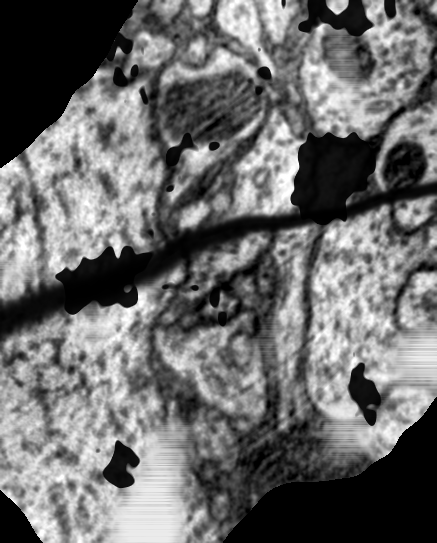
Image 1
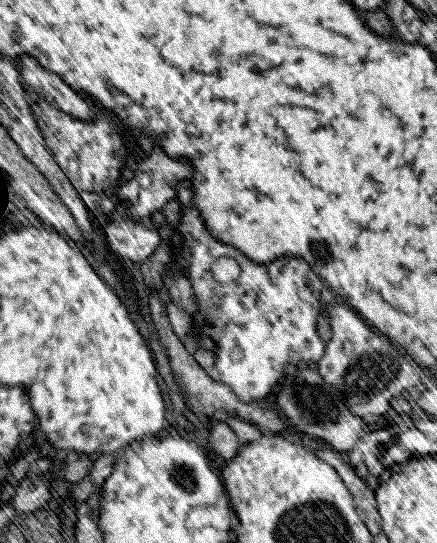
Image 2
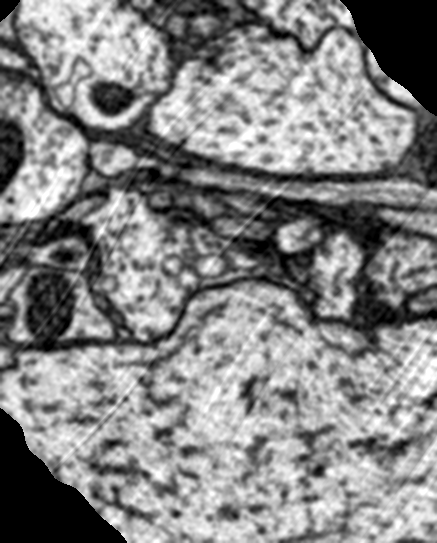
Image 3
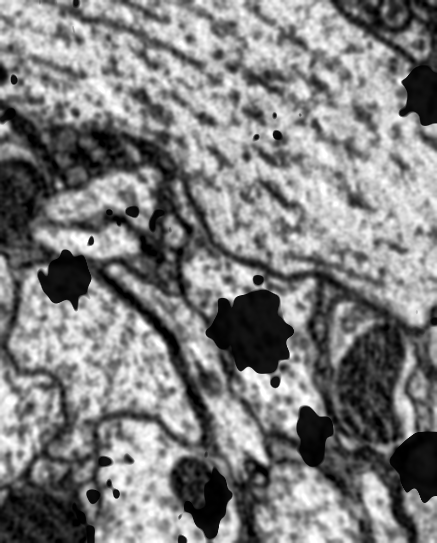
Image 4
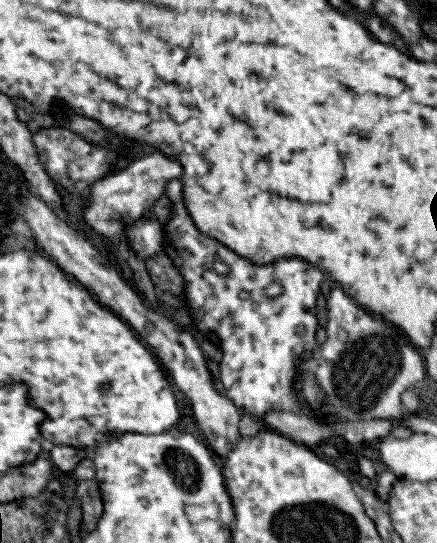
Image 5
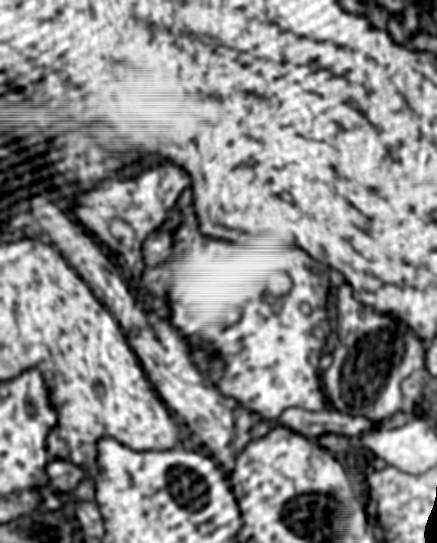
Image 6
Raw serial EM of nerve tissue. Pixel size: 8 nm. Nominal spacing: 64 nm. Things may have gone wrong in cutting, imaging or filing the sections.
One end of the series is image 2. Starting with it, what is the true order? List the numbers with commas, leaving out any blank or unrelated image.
2, 3, 5, 6, 1, 4

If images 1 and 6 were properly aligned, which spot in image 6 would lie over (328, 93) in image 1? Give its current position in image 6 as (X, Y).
(302, 473)

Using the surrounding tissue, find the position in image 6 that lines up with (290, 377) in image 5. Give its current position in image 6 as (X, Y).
(303, 373)

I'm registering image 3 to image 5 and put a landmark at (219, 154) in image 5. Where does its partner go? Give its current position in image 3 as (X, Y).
(301, 346)

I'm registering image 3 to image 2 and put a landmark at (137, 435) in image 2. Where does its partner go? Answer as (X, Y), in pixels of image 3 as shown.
(168, 97)

